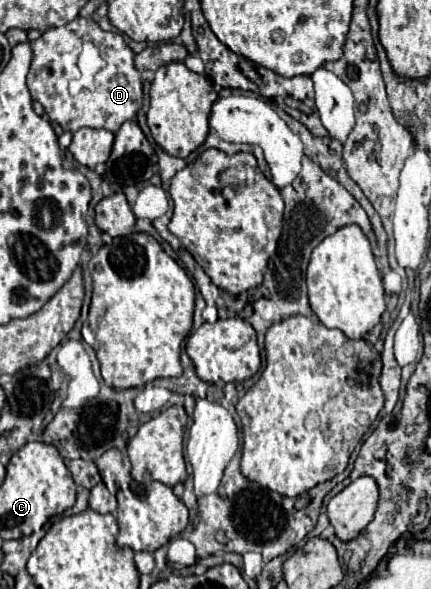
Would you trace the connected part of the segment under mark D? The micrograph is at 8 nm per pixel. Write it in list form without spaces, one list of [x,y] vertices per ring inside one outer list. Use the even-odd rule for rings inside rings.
[[[75,17],[71,23],[63,27],[55,27],[45,31],[37,41],[31,43],[33,49],[33,61],[31,71],[27,75],[27,85],[37,99],[51,121],[57,121],[65,131],[75,133],[81,127],[103,127],[113,133],[119,131],[119,127],[125,121],[131,121],[137,117],[137,111],[143,103],[143,79],[139,71],[135,69],[133,57],[135,53],[127,47],[123,37],[119,33],[103,31],[93,19]],[[85,41],[93,41],[101,57],[107,61],[107,69],[97,71],[95,75],[95,89],[81,89],[77,95],[69,93],[69,81],[79,79],[79,67],[77,57],[81,53],[81,45]]]

